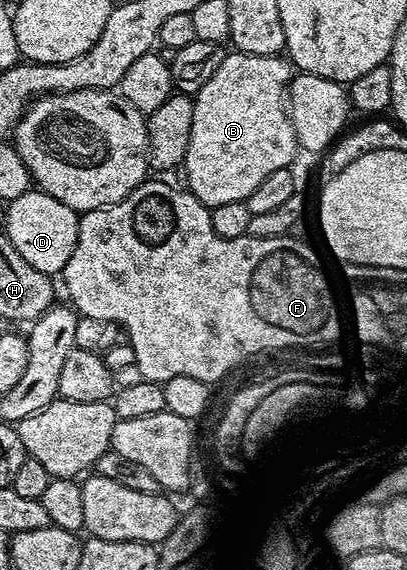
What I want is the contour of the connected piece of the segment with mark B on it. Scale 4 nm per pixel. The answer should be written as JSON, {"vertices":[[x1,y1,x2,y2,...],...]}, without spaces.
{"vertices":[[230,51,223,58,223,62,219,62,215,74,211,74,211,78,207,78,207,82,203,82,203,86,193,96,193,121,191,122,191,138,187,142,187,154,183,165,183,173,185,172,185,180,188,191,192,192,194,198,206,208,212,210,223,206,224,204,240,204,251,194,251,190,255,190,255,186,259,186,259,182,263,182,263,178,267,178,267,174,275,174,275,170,283,170,292,165,293,155,299,152,297,143,297,135,293,129,293,123,289,117,287,107,287,93,289,91,289,82,295,75,295,69,284,55,279,56,260,56,259,54,247,54,246,52]]}

